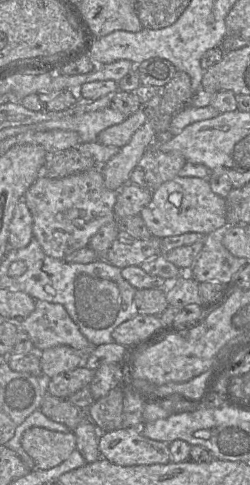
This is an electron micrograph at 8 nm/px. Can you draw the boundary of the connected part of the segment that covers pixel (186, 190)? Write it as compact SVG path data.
M179 175L152 192L152 199L140 216L151 234L160 239L185 233L208 235L227 224L226 201L213 192L208 180Z

